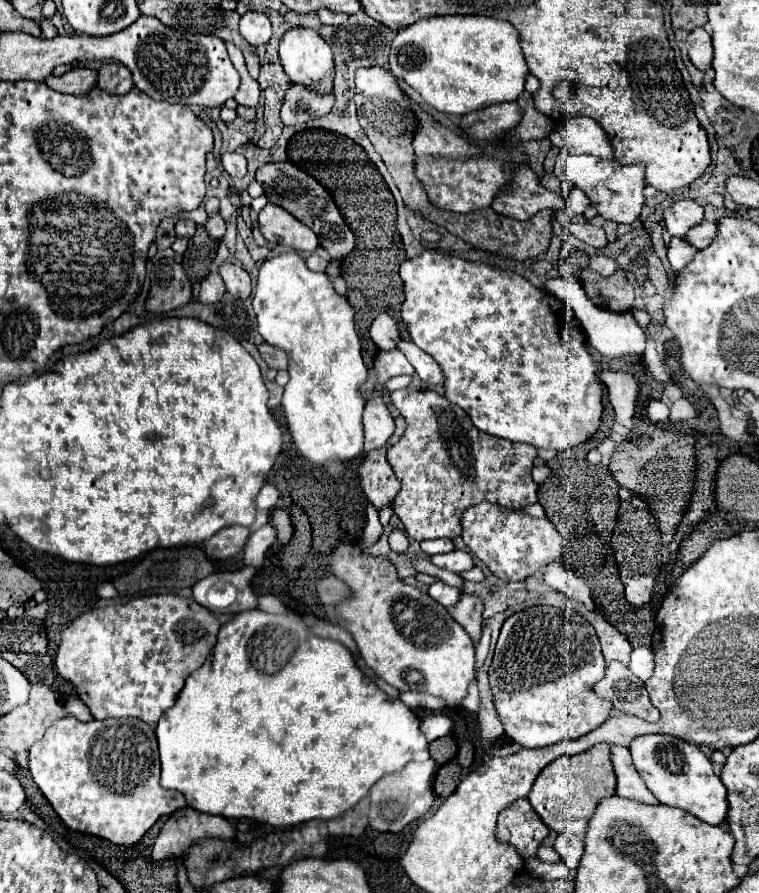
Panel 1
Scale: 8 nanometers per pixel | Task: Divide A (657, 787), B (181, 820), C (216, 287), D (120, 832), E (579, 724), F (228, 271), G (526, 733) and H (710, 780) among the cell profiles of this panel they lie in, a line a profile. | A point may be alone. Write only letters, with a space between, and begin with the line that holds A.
A H
B
C
D
E G
F

